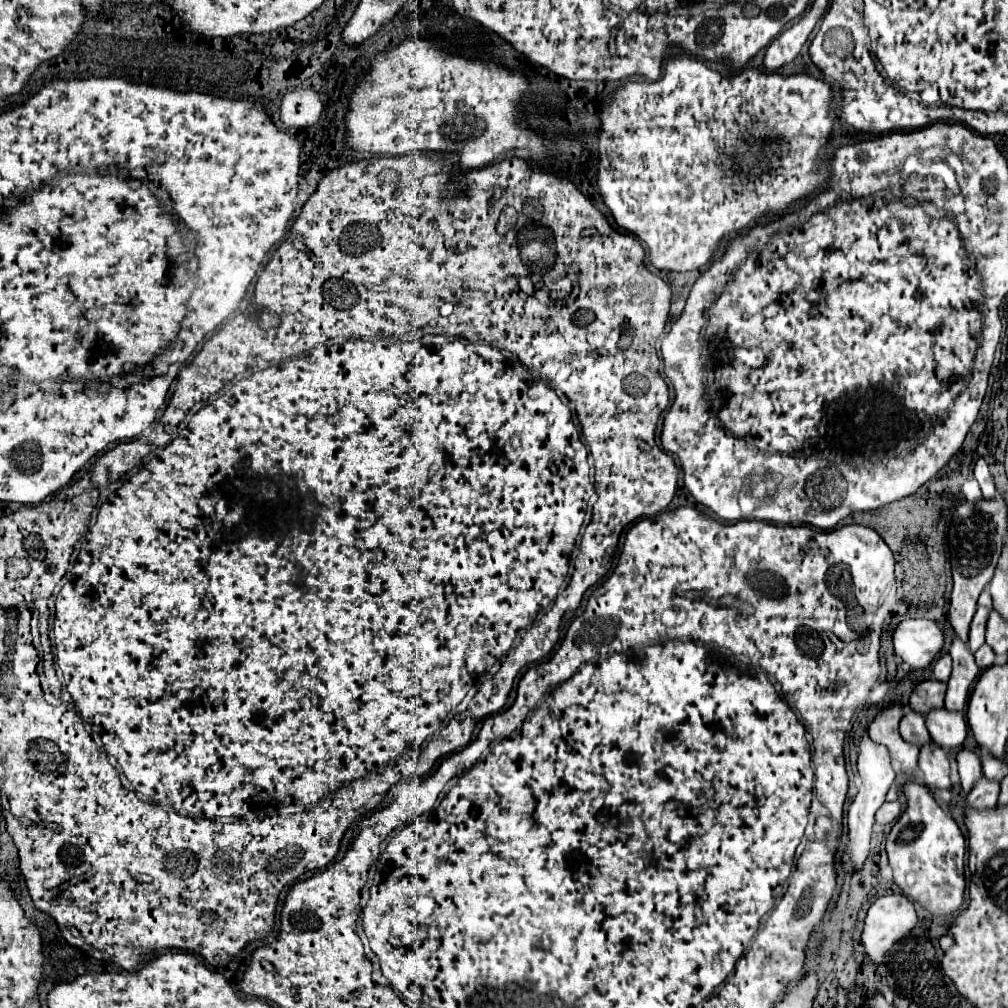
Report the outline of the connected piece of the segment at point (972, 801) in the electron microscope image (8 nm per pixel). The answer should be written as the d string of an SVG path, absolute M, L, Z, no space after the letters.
M980 778L980 782L976 782L976 786L968 792L968 806L974 810L982 810L982 808L994 808L998 802L998 794L1000 794L1000 784L998 782L988 782L988 778Z

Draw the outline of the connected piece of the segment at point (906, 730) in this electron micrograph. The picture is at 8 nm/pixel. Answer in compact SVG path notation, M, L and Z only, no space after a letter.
M910 708L904 710L904 716L900 720L900 734L906 742L910 742L914 746L924 746L926 742L932 740L928 734L928 728L924 724L924 716L916 714Z

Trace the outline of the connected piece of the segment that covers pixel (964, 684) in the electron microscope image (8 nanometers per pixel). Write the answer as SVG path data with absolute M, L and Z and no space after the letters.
M960 638L952 640L950 656L954 660L954 666L952 666L952 674L950 674L948 690L946 690L946 708L964 710L970 696L970 688L974 686L980 674L980 668L976 666L972 652Z

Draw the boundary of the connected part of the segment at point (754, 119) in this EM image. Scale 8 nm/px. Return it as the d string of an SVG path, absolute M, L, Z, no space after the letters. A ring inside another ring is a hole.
M682 54L682 56L676 56L676 58L670 58L670 60L668 60L666 70L664 70L664 76L662 76L660 80L656 80L656 82L638 82L638 84L636 84L636 82L630 82L628 86L618 88L614 94L610 94L610 96L606 98L606 102L604 102L604 110L602 110L602 116L600 116L600 120L602 120L602 128L600 128L600 142L598 142L598 150L600 150L600 160L598 160L598 188L600 188L600 194L602 194L602 198L604 198L604 204L610 208L610 212L612 212L616 224L618 224L620 228L632 232L634 236L638 236L638 238L646 244L646 248L648 248L648 258L650 258L650 262L652 262L652 267L649 269L650 272L660 276L669 285L672 291L670 308L672 308L672 300L674 300L674 284L676 284L676 288L684 294L684 298L687 300L692 286L698 277L701 276L702 266L706 266L706 264L712 260L714 252L718 250L720 238L730 238L730 236L734 236L734 234L738 234L738 232L742 232L742 230L744 230L744 232L750 230L752 226L758 224L760 216L764 216L764 214L780 214L780 212L788 210L792 202L796 202L796 200L800 200L800 198L804 198L804 196L810 196L812 192L816 192L816 190L826 182L826 178L828 178L828 170L826 170L824 166L818 164L818 150L826 144L826 140L828 140L828 136L830 136L830 132L832 132L832 118L830 118L830 104L832 104L832 98L830 98L830 96L832 96L832 88L830 88L824 80L816 80L816 78L812 78L812 76L808 76L808 74L796 74L796 76L782 78L782 76L778 76L778 74L774 74L774 72L772 72L772 74L762 74L762 72L758 72L758 70L742 70L742 76L730 76L730 78L728 78L728 76L724 76L724 74L718 74L716 70L708 70L704 62L698 62L698 60L694 60L694 58L686 56L686 54ZM764 144L776 144L776 148L780 148L780 156L774 156L774 152L768 152L768 168L772 168L772 170L770 170L768 174L760 174L760 176L758 176L758 174L752 174L752 176L742 178L742 172L736 170L738 160L744 158L748 150L760 150Z

